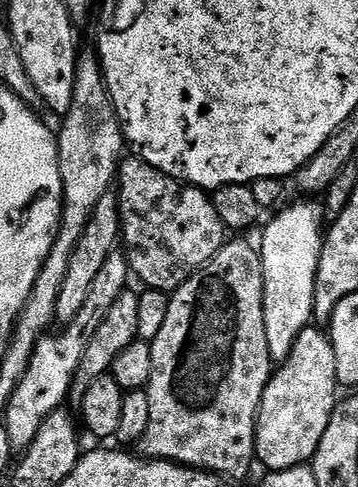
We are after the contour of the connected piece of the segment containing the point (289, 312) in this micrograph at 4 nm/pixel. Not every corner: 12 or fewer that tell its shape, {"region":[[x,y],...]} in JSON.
{"region":[[314,198],[262,232],[264,330],[288,358],[314,320],[324,239]]}

